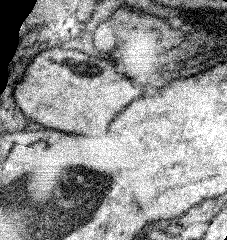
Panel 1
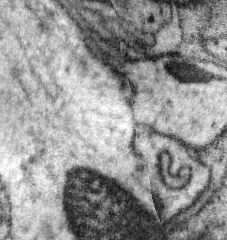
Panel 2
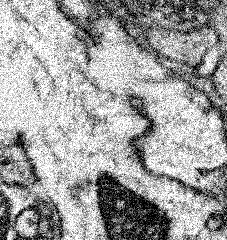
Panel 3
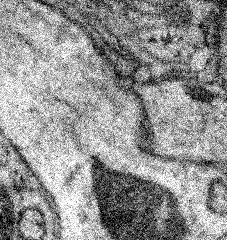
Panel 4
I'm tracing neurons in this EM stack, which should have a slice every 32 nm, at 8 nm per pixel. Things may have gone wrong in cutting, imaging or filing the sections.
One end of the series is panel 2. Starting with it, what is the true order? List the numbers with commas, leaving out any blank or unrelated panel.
2, 1, 4, 3

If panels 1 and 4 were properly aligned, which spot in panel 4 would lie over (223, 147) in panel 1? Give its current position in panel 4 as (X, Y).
(47, 105)

